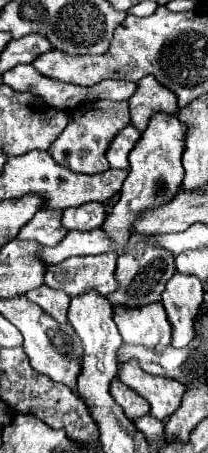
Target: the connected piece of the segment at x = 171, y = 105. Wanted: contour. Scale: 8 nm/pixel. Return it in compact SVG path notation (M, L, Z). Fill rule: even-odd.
M147 76L141 82L137 82L137 92L129 98L129 106L131 106L131 122L141 132L149 126L153 114L165 112L175 116L179 112L177 96L169 88L159 84L153 76Z

